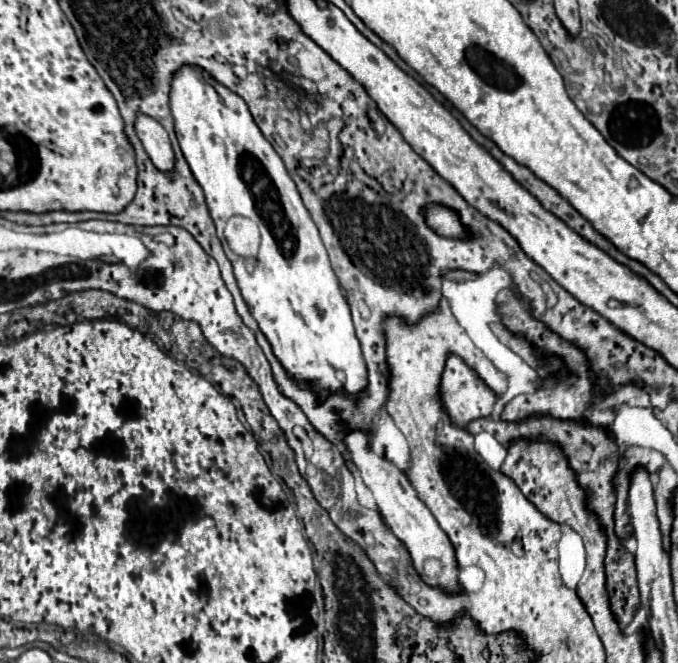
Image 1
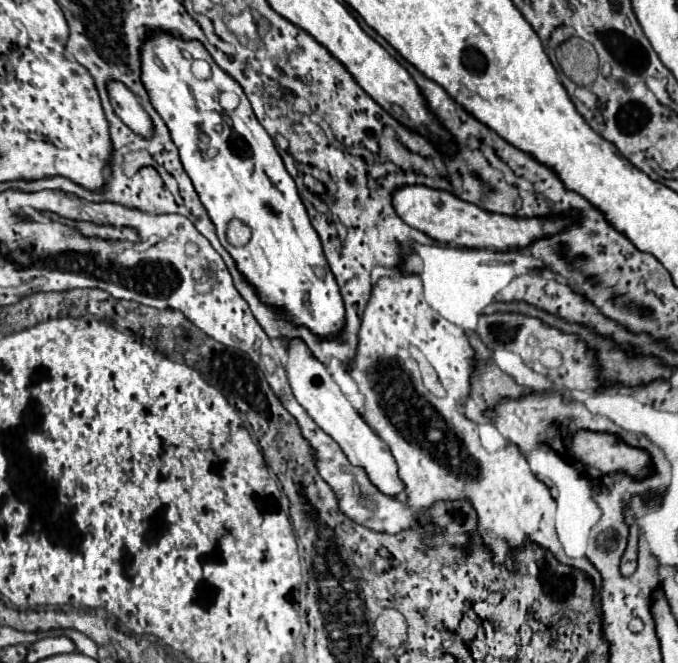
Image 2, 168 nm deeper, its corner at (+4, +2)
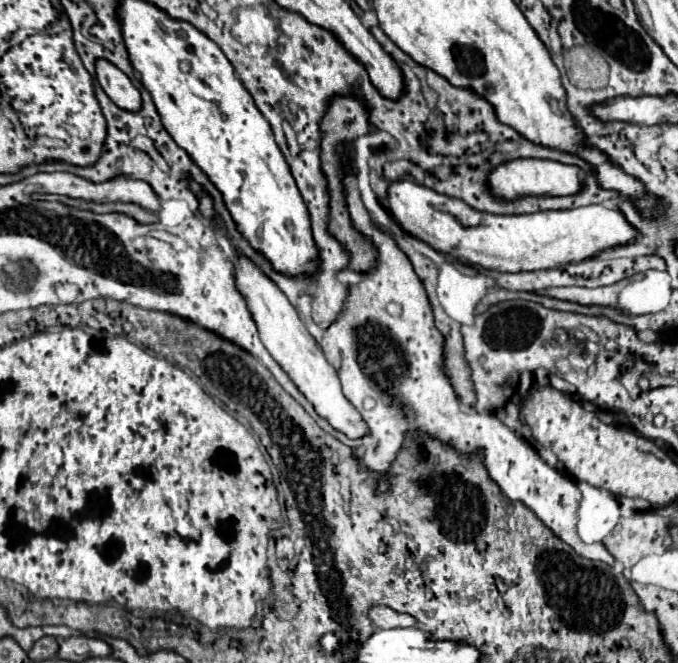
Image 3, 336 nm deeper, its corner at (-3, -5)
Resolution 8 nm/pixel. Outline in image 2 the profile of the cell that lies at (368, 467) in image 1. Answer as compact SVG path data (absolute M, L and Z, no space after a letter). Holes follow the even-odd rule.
M290 341L290 349L286 353L288 363L286 363L286 371L288 371L288 381L290 387L294 391L296 401L308 411L308 415L316 421L316 425L320 429L324 429L344 451L344 455L348 457L348 461L360 469L366 471L370 483L388 497L400 497L404 493L404 483L398 477L398 465L388 449L388 445L366 425L366 421L354 411L354 407L350 405L350 401L342 395L340 387L334 383L332 375L328 373L328 369L316 361L308 347L300 341Z

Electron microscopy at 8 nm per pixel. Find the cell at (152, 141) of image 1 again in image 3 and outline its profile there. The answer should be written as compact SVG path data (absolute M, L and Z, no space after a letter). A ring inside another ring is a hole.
M97 58L95 70L97 70L97 80L101 88L119 108L129 108L131 112L133 108L141 108L139 90L131 84L131 80L115 64L111 64L109 60Z

